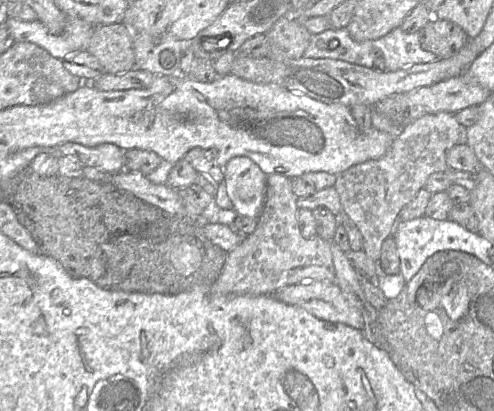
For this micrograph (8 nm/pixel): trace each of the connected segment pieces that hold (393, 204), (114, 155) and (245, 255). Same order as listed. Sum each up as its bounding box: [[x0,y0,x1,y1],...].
[[334,113,460,262],[57,142,125,173],[211,174,335,295]]

